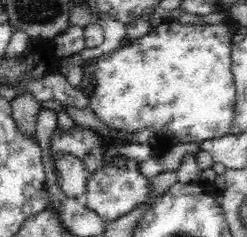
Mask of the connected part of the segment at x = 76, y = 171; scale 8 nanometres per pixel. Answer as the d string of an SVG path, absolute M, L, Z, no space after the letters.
M64 152L63 155L55 155L54 162L55 174L61 191L71 198L77 198L84 193L89 172L83 160Z

